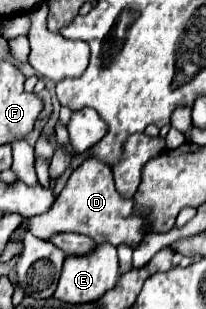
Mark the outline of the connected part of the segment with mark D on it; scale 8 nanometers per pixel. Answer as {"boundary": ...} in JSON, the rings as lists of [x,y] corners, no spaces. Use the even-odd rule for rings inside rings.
{"boundary":[[[91,157],[71,173],[55,205],[47,213],[27,219],[27,231],[31,231],[35,237],[43,241],[49,241],[57,233],[79,233],[79,235],[91,237],[95,243],[107,241],[117,247],[127,245],[135,249],[143,241],[143,237],[149,233],[147,215],[149,211],[145,213],[137,209],[133,199],[125,199],[115,191],[111,167]]]}

